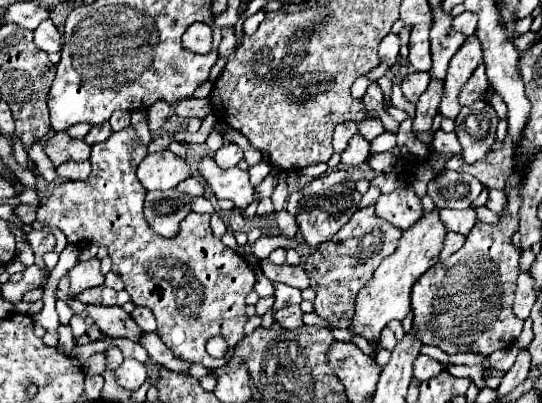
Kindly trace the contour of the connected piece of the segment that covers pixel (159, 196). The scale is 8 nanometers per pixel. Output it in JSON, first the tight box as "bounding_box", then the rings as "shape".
{"bounding_box":[145,190,191,238],"shape":[[[155,190],[145,196],[145,220],[161,236],[173,238],[179,222],[191,212],[191,196],[181,190]]]}

